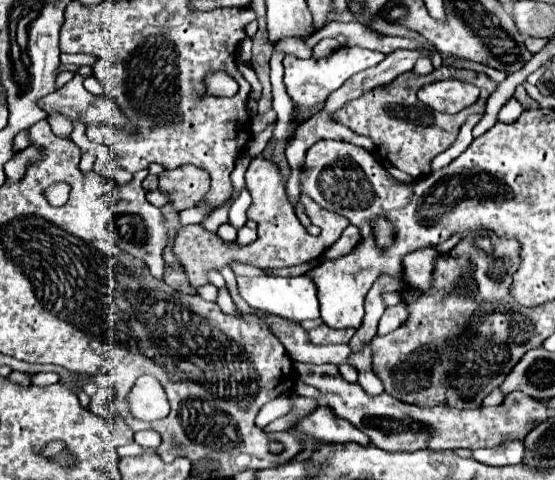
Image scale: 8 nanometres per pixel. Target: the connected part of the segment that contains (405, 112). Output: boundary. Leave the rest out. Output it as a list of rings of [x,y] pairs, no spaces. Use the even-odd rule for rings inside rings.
[[[441,64],[441,66],[437,66],[429,74],[407,72],[407,74],[401,74],[389,86],[381,86],[381,88],[375,88],[371,92],[365,92],[359,100],[349,102],[349,106],[341,106],[337,112],[333,112],[333,120],[337,120],[343,126],[351,128],[355,134],[371,136],[373,144],[377,146],[377,152],[385,160],[389,160],[395,168],[411,174],[413,178],[421,178],[421,176],[427,176],[431,172],[431,160],[437,154],[445,152],[455,142],[455,138],[459,134],[459,128],[463,126],[465,118],[469,114],[475,114],[475,112],[485,112],[485,102],[487,102],[489,94],[495,88],[497,88],[497,82],[493,82],[483,72],[465,70],[465,68],[459,70],[459,68]],[[453,76],[459,78],[459,80],[471,80],[471,84],[475,84],[477,88],[481,88],[481,96],[479,96],[479,100],[473,106],[465,108],[463,112],[459,112],[455,116],[447,116],[447,114],[433,112],[431,108],[423,106],[417,100],[417,90],[423,84],[437,82],[437,80],[447,80],[447,78],[453,78]]]

